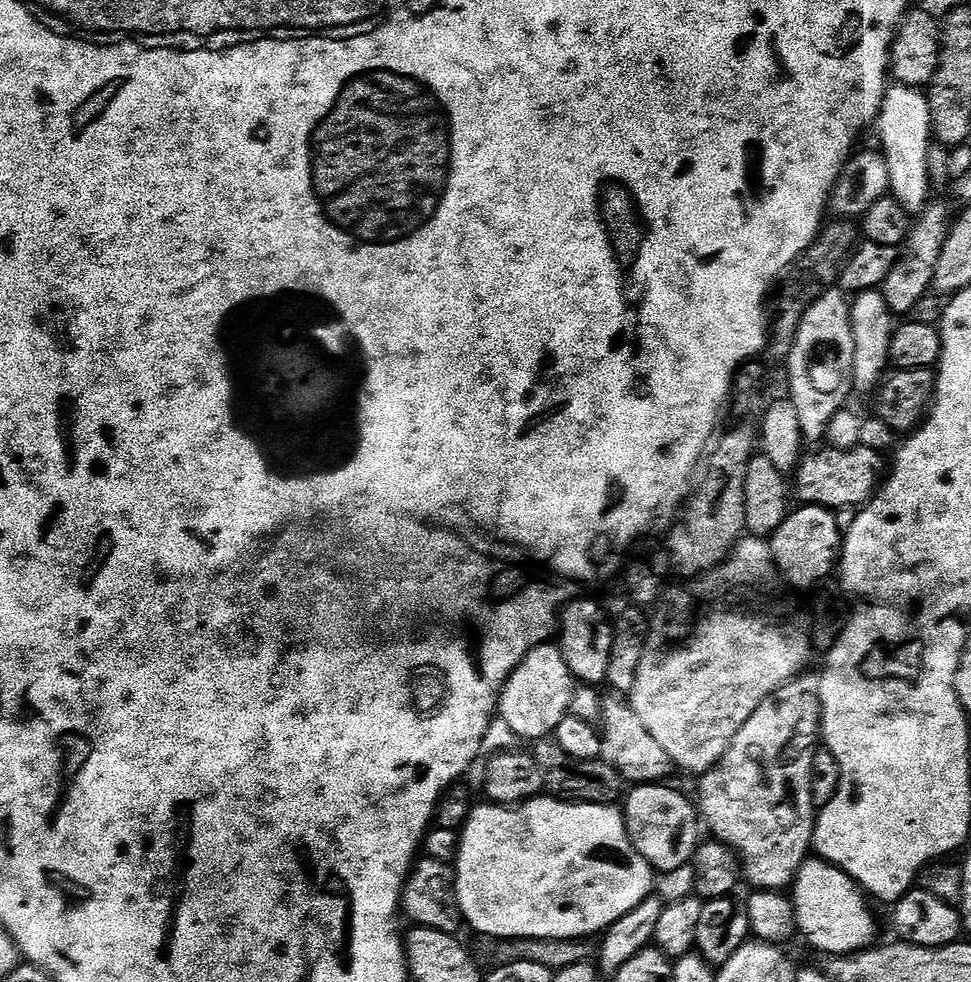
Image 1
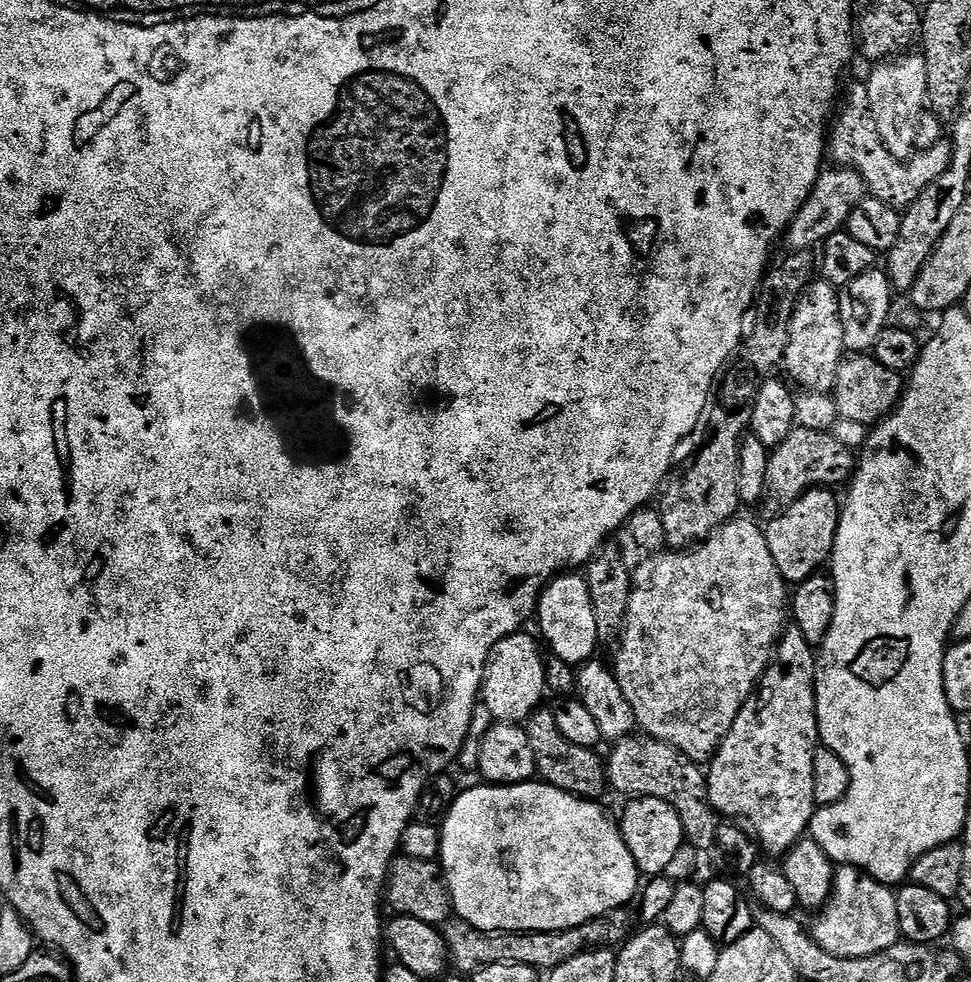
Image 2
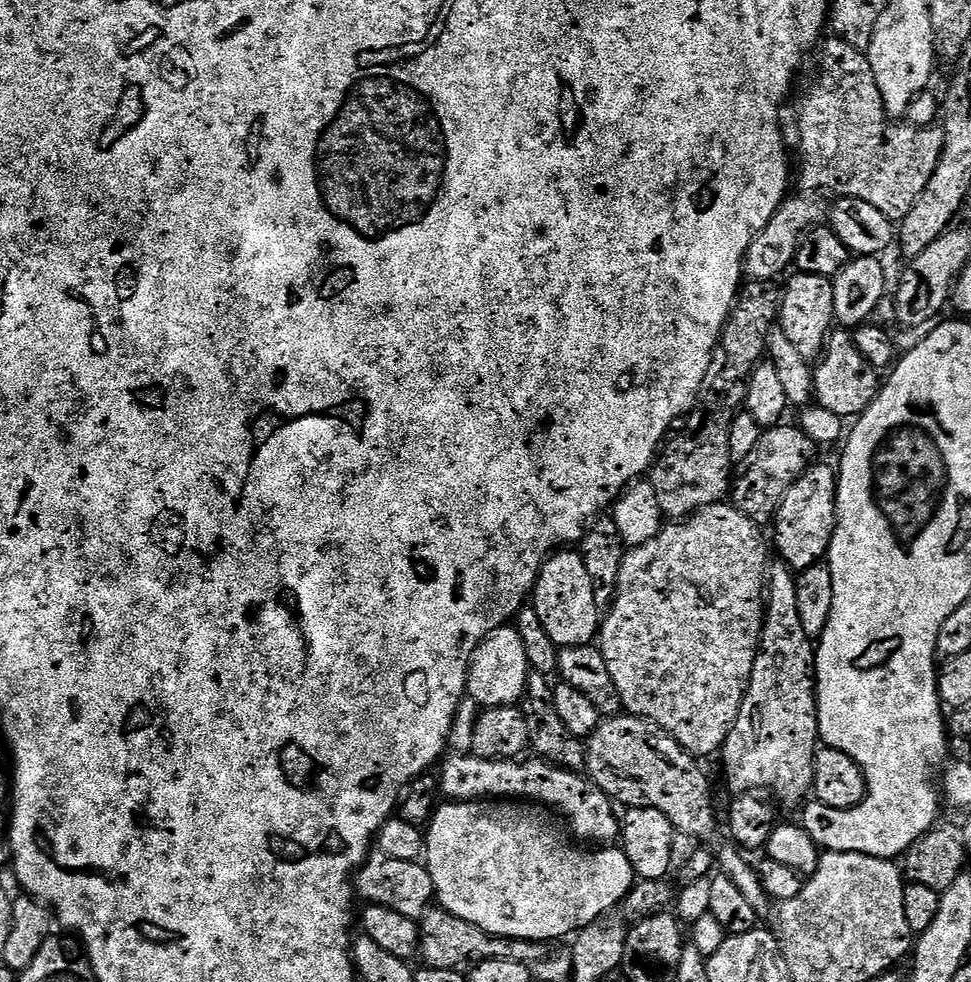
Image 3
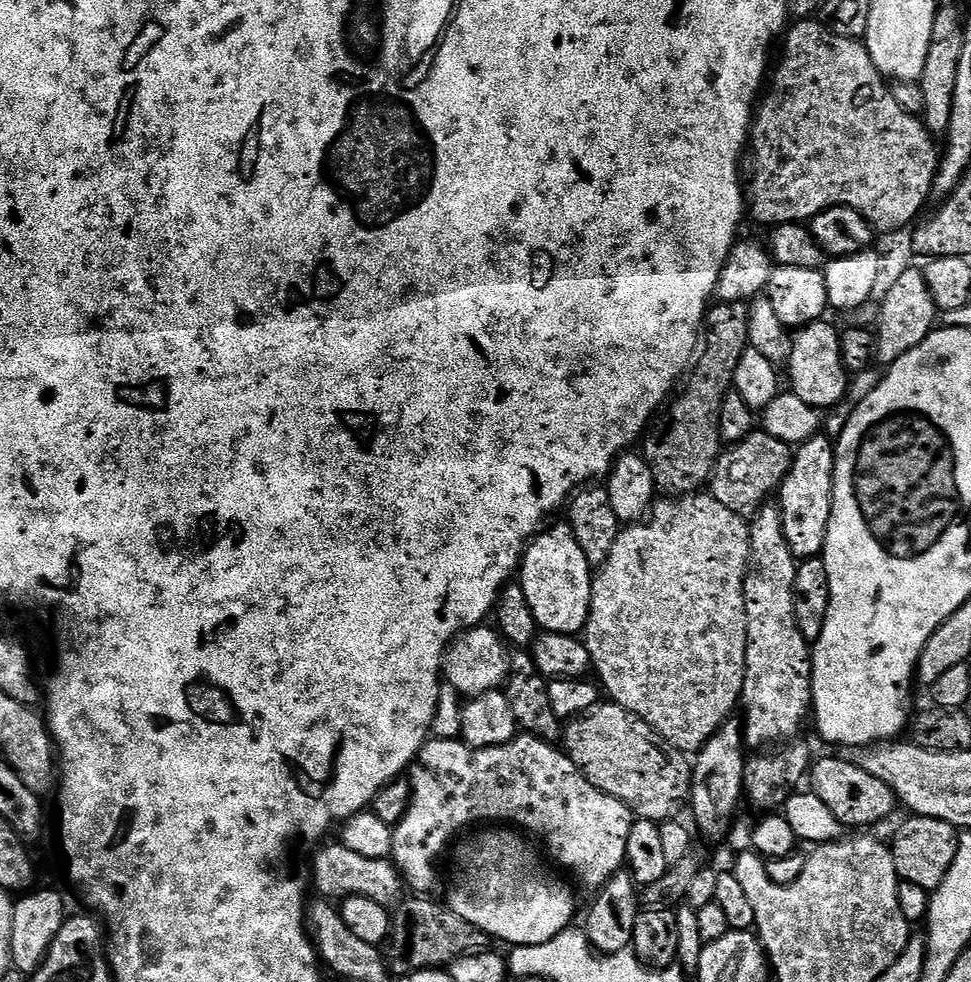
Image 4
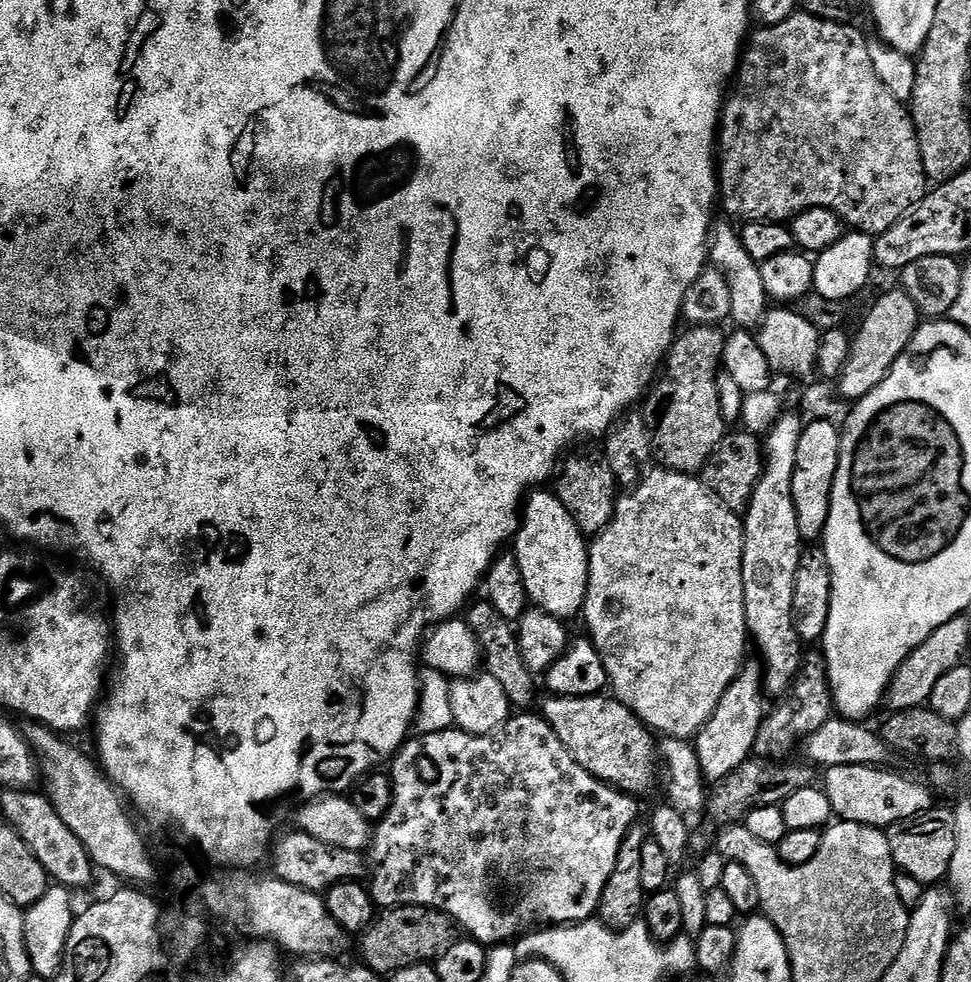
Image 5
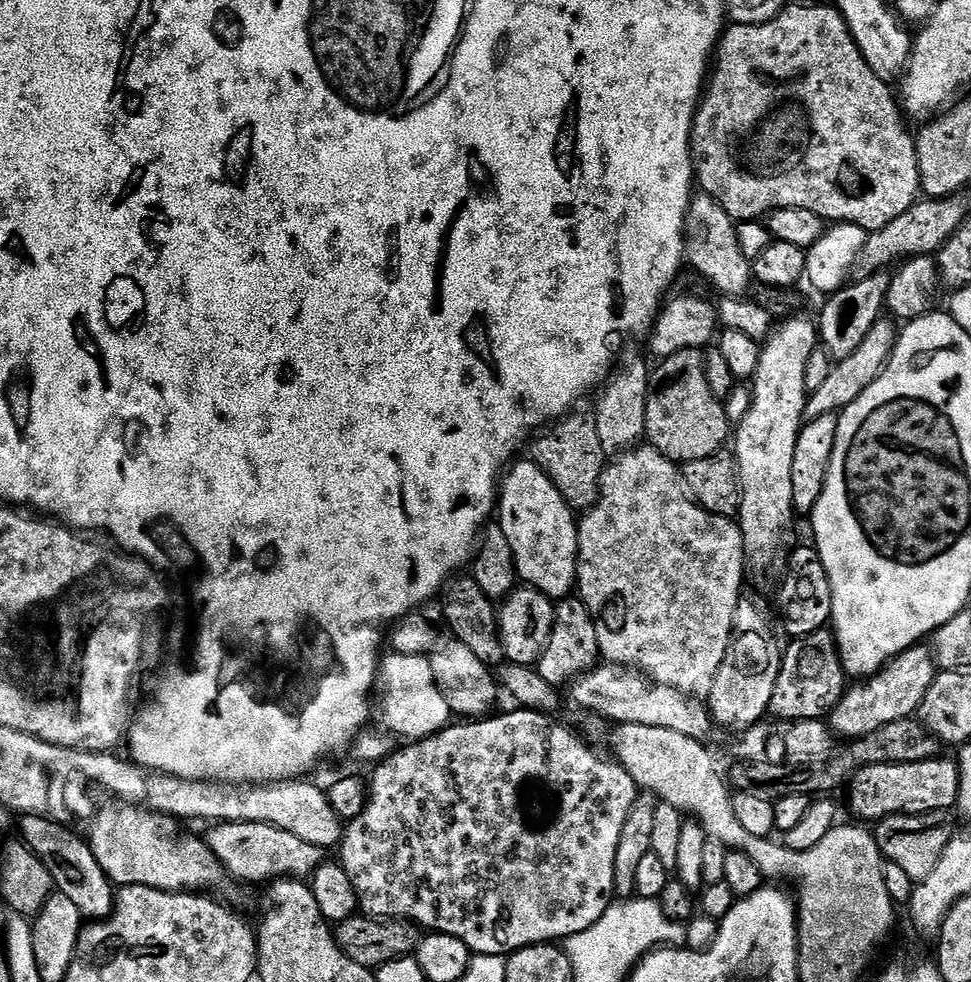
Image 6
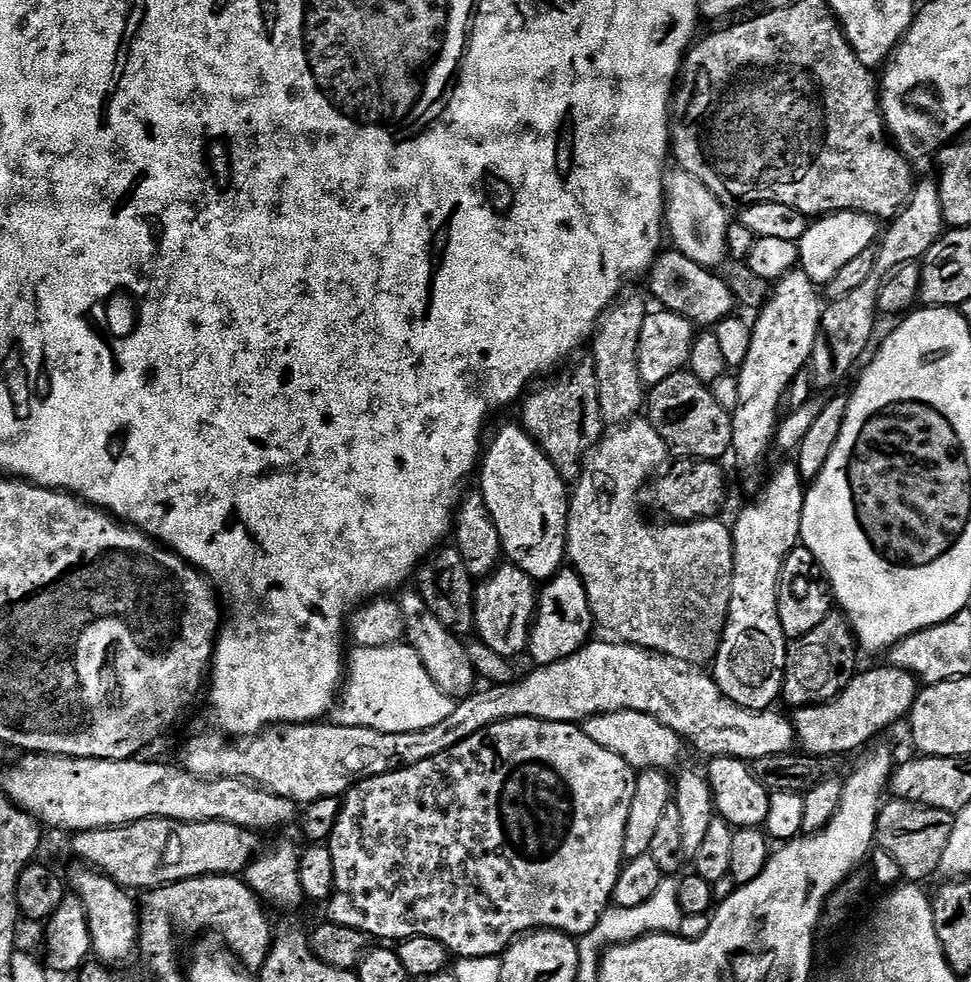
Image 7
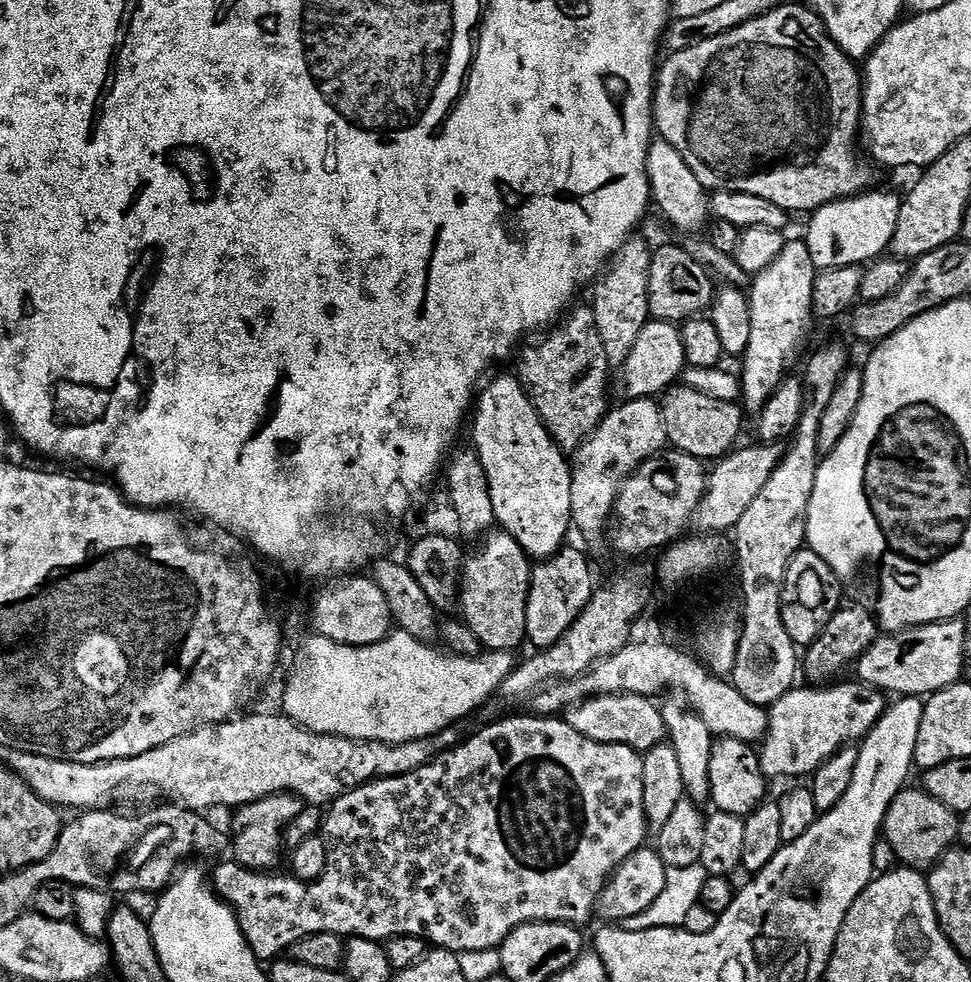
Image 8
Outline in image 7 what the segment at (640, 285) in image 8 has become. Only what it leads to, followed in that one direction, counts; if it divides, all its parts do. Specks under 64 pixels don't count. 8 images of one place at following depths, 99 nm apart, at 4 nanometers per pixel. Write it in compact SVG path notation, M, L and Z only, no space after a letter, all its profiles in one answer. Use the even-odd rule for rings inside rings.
M621 297L600 316L590 342L598 378L599 408L605 425L612 428L637 419L646 404L646 386L641 380L641 371L638 370L638 346L647 313L648 306L640 297Z

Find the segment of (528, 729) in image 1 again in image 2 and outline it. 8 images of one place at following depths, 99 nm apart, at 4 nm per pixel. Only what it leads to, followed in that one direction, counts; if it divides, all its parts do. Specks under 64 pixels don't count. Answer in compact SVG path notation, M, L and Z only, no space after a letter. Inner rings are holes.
M521 630L513 636L499 640L492 648L492 655L484 670L482 703L490 710L493 721L502 724L520 724L527 721L545 703L544 696L546 697L548 687L544 669L546 656L537 637L527 636L526 633L527 631Z

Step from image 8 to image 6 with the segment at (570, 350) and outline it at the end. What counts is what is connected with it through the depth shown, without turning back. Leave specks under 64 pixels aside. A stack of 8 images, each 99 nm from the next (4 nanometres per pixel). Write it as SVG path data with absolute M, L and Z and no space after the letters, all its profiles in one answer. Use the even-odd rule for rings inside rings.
M573 410L547 425L535 440L531 445L531 455L537 466L554 482L554 486L558 486L558 494L562 494L573 510L593 508L600 499L600 479L606 467L595 419L591 415L583 416L580 410Z

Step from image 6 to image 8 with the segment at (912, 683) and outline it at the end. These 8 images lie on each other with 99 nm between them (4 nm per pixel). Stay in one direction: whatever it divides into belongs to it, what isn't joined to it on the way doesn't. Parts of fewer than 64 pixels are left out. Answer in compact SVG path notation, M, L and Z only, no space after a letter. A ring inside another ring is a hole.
M863 682L856 684L836 684L831 686L800 686L793 687L792 691L782 694L767 709L768 728L758 748L760 769L765 777L772 776L804 776L815 773L816 769L831 756L835 756L853 740L859 742L868 735L869 730L876 725L880 715L886 707L885 693L879 688L871 688Z

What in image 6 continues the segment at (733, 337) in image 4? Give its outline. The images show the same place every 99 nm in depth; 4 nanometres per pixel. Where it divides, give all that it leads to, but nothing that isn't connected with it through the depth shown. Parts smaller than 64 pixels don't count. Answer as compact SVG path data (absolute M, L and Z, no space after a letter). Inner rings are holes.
M698 348L678 350L678 354L663 357L660 369L651 373L653 385L664 385L657 387L646 402L645 437L647 443L680 466L691 460L710 458L730 440L730 421L723 403L706 383L704 357L705 353Z

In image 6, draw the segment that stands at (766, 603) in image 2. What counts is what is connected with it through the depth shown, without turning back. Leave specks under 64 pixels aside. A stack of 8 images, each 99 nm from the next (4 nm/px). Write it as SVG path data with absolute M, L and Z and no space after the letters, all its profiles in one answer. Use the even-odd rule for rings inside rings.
M650 443L639 446L615 457L605 467L600 479L600 499L593 508L587 509L578 520L578 554L576 555L576 583L579 599L590 610L594 618L594 630L598 630L598 646L601 657L610 664L622 664L625 668L635 668L644 673L649 680L657 684L665 684L678 690L683 696L706 698L714 686L714 678L718 674L718 666L722 666L722 658L726 658L726 650L732 641L736 607L740 605L746 580L746 561L744 558L744 539L739 523L727 516L719 516L708 512L697 504L688 494L684 482L683 471L675 460L666 458Z

